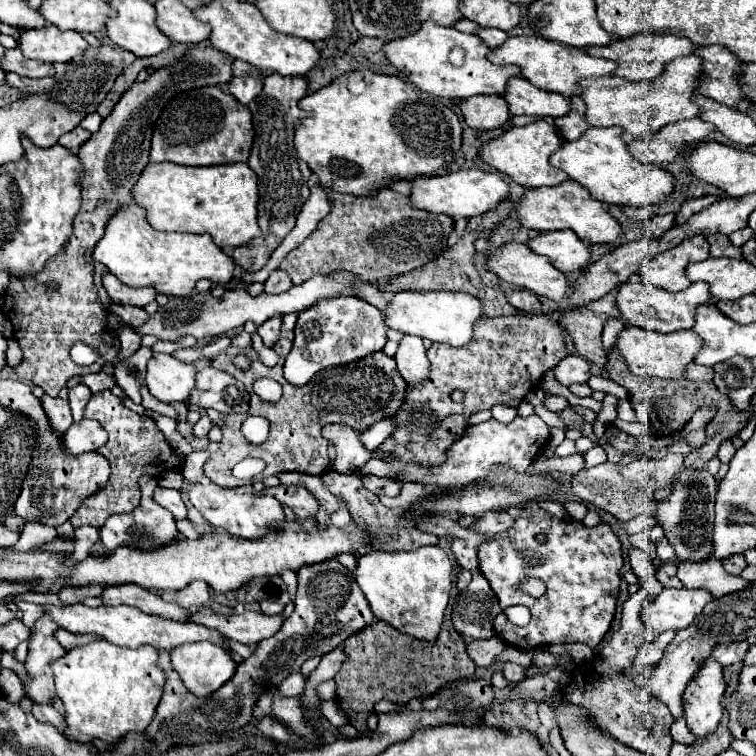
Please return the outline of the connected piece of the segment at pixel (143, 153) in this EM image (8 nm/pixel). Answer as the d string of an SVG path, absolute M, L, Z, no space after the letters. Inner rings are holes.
M210 43L194 45L174 65L156 69L146 81L134 83L116 103L114 111L102 121L100 129L80 147L78 157L84 165L82 205L74 217L74 231L66 241L64 251L52 257L38 275L10 277L10 285L4 293L2 311L12 321L14 339L18 339L22 349L22 363L12 369L22 381L32 381L42 387L46 395L57 397L69 379L100 372L106 361L118 361L118 341L114 347L106 347L100 339L102 331L108 329L110 311L106 309L106 301L110 299L100 283L106 267L92 259L92 249L102 239L110 217L120 207L132 203L130 187L134 187L150 161L154 117L160 117L164 105L178 93L178 89L230 83L232 61L234 57L214 49ZM78 341L100 353L100 359L94 365L80 366L68 357L68 349Z

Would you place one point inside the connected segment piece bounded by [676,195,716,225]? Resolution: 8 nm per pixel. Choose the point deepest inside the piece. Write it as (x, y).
(688, 209)

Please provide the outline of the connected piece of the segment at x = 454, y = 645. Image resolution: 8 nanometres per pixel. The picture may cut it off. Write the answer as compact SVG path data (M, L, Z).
M376 621L362 631L350 635L346 639L346 645L350 645L348 661L334 677L338 685L336 703L344 711L348 723L354 725L360 733L368 731L366 719L374 711L374 705L386 699L388 691L404 695L404 703L412 699L426 699L446 683L462 677L472 677L476 671L476 665L466 653L466 641L456 631L452 637L450 631L442 629L438 635L438 643L430 645L414 637L402 635L384 621Z

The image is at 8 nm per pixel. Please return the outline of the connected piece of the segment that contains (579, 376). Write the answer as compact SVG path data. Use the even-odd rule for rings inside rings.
M568 355L554 367L552 373L560 385L570 387L572 383L586 383L590 379L590 365L578 355Z

